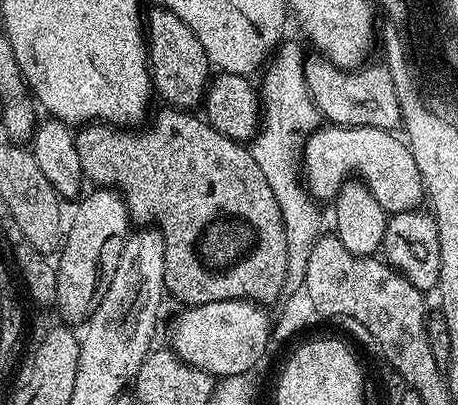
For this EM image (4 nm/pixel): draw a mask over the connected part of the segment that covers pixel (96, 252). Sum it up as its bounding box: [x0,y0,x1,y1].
[56,187,131,321]

